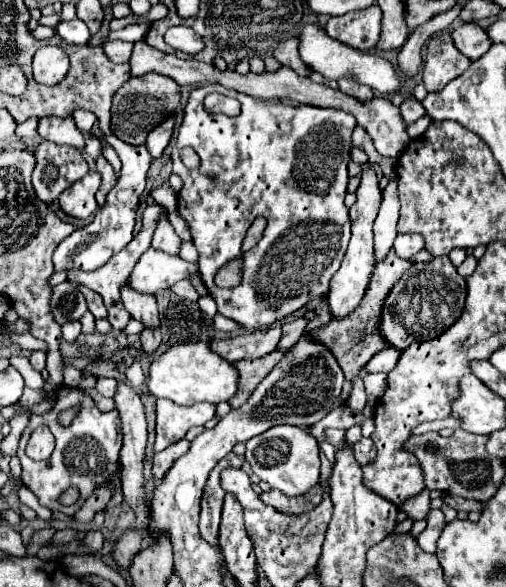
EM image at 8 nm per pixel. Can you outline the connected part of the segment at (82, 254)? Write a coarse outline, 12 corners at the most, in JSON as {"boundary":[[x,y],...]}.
{"boundary":[[116,136],[118,184],[88,226],[54,252],[54,270],[98,270],[130,240],[152,156]]}

